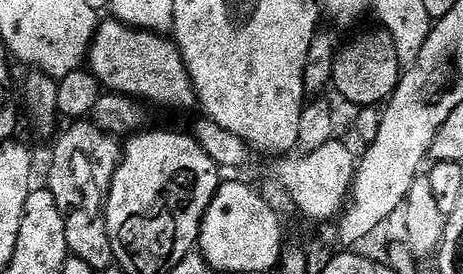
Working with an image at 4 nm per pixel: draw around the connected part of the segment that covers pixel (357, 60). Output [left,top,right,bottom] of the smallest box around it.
[333,29,402,107]

